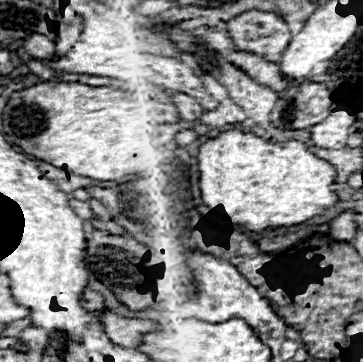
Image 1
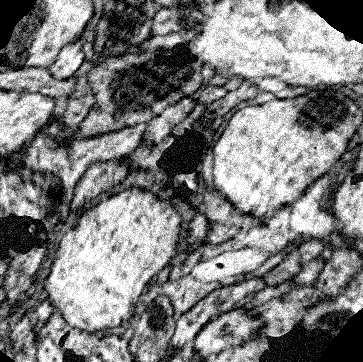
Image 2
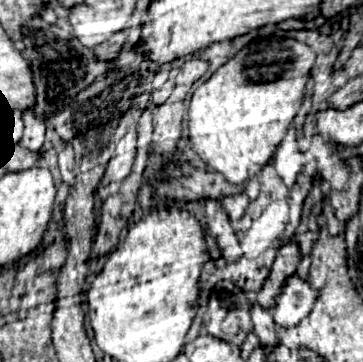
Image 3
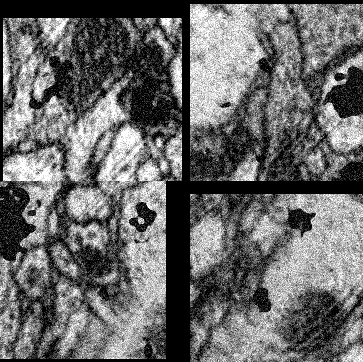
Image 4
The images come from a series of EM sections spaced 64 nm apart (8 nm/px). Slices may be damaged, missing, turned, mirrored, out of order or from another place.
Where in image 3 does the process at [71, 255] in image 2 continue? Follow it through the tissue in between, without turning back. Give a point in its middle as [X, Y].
[142, 299]

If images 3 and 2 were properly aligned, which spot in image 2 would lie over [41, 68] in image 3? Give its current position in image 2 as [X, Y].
[108, 17]

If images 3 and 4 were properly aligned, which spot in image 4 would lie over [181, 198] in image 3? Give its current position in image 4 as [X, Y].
[158, 325]

